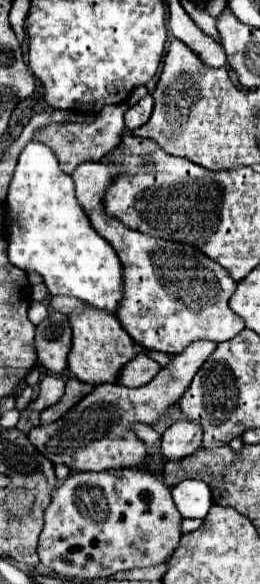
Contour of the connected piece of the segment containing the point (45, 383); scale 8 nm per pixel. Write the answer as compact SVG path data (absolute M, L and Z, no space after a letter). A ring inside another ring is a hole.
M46 375L40 381L40 393L38 393L36 401L30 401L28 409L44 411L46 407L52 407L62 395L64 395L64 379L56 377L56 375Z

